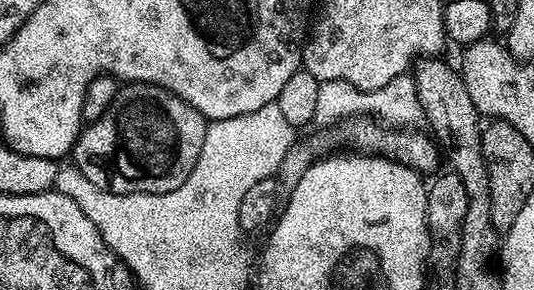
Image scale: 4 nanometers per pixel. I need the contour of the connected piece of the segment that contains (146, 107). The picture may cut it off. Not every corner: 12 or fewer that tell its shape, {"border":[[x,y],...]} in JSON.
{"border":[[119,85],[72,162],[109,194],[172,192],[208,119]]}

